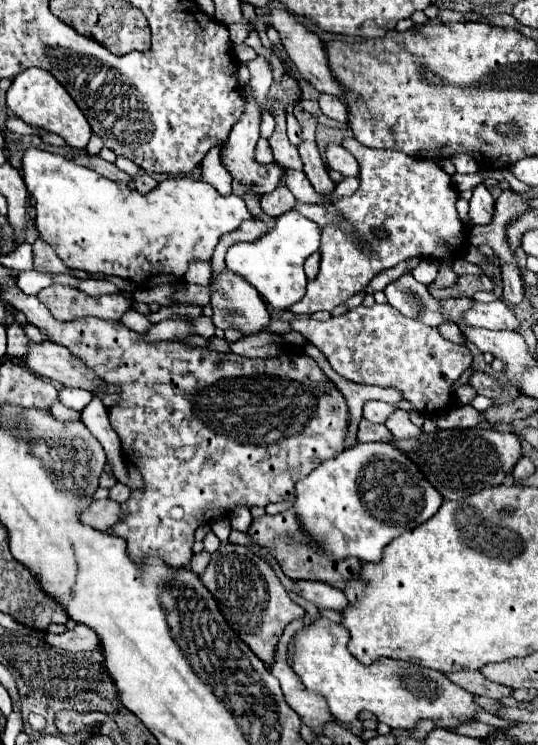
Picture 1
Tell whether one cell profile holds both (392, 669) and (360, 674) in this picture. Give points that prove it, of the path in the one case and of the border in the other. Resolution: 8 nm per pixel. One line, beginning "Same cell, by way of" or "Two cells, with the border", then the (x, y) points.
Same cell, by way of (376, 678)

